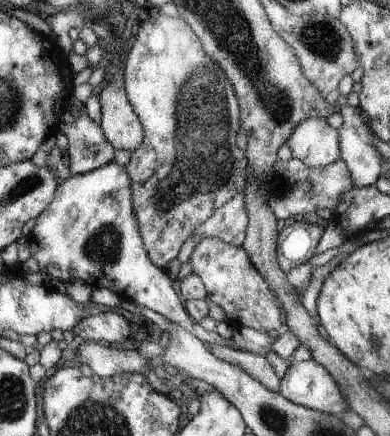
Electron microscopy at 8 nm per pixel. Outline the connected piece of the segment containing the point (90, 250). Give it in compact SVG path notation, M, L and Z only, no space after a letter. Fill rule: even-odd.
M115 161L63 181L56 190L56 200L35 219L35 226L27 236L31 257L37 261L44 276L63 283L83 280L92 289L107 288L125 299L155 310L207 344L219 344L233 350L265 356L273 370L282 377L292 360L273 352L275 340L265 331L236 328L230 338L231 342L223 342L224 338L216 331L206 331L189 316L176 282L171 281L165 269L149 260L139 234L137 216L133 212L131 194L133 190L128 170Z

